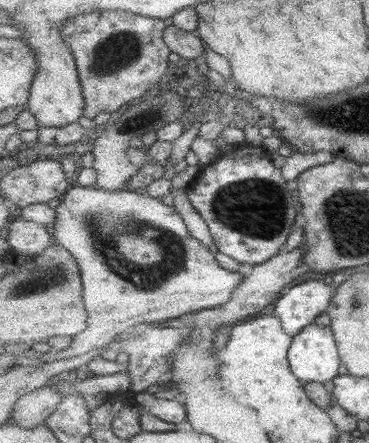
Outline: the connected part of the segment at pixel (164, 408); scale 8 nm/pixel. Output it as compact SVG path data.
M144 392L137 394L136 401L139 405L146 407L150 413L154 413L170 423L182 423L189 417L188 407L186 407L184 400L179 397L173 400L163 399L152 393Z

